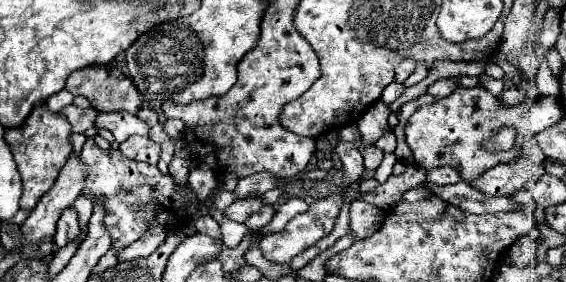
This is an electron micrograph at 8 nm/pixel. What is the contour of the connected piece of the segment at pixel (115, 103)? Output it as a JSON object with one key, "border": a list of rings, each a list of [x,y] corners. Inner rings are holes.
{"border":[[[88,66],[88,68],[82,68],[82,70],[76,70],[68,82],[66,82],[66,90],[74,96],[84,96],[90,100],[92,108],[98,108],[100,112],[118,112],[118,110],[124,110],[124,112],[130,112],[134,116],[138,116],[140,120],[144,120],[148,126],[156,126],[158,122],[158,114],[140,98],[136,86],[132,84],[130,78],[126,78],[120,70],[116,68],[102,68],[102,66]]]}

